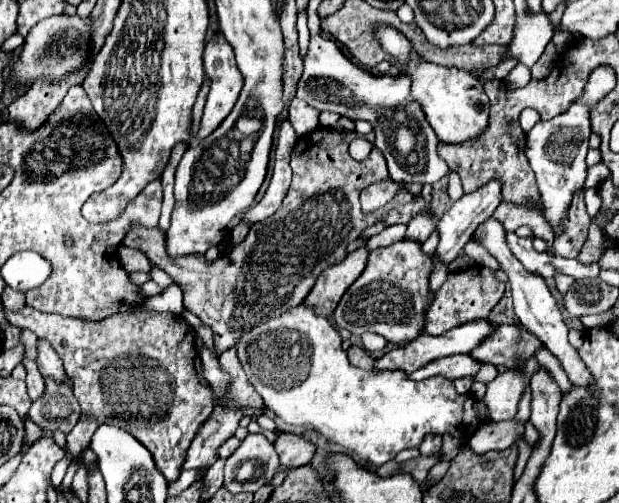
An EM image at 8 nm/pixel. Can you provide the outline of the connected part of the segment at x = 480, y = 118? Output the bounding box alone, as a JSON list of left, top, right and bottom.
[372,24,488,142]

